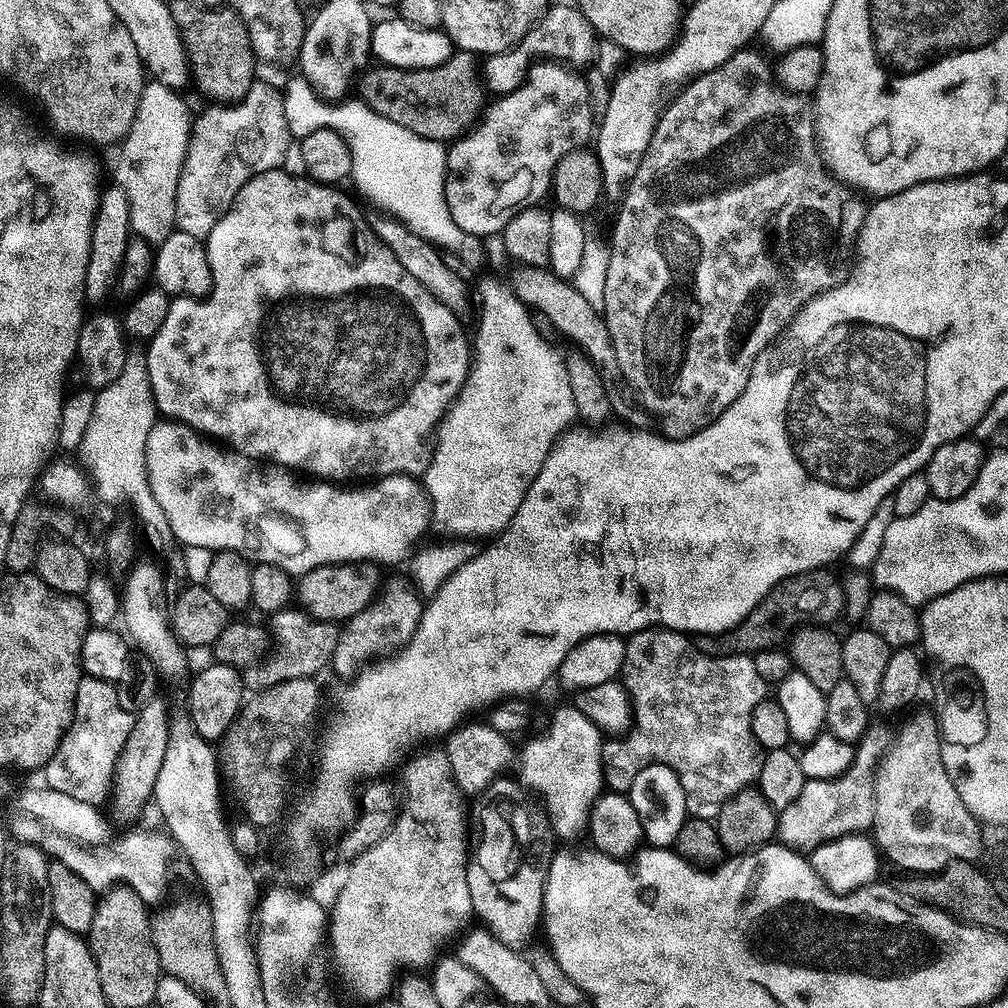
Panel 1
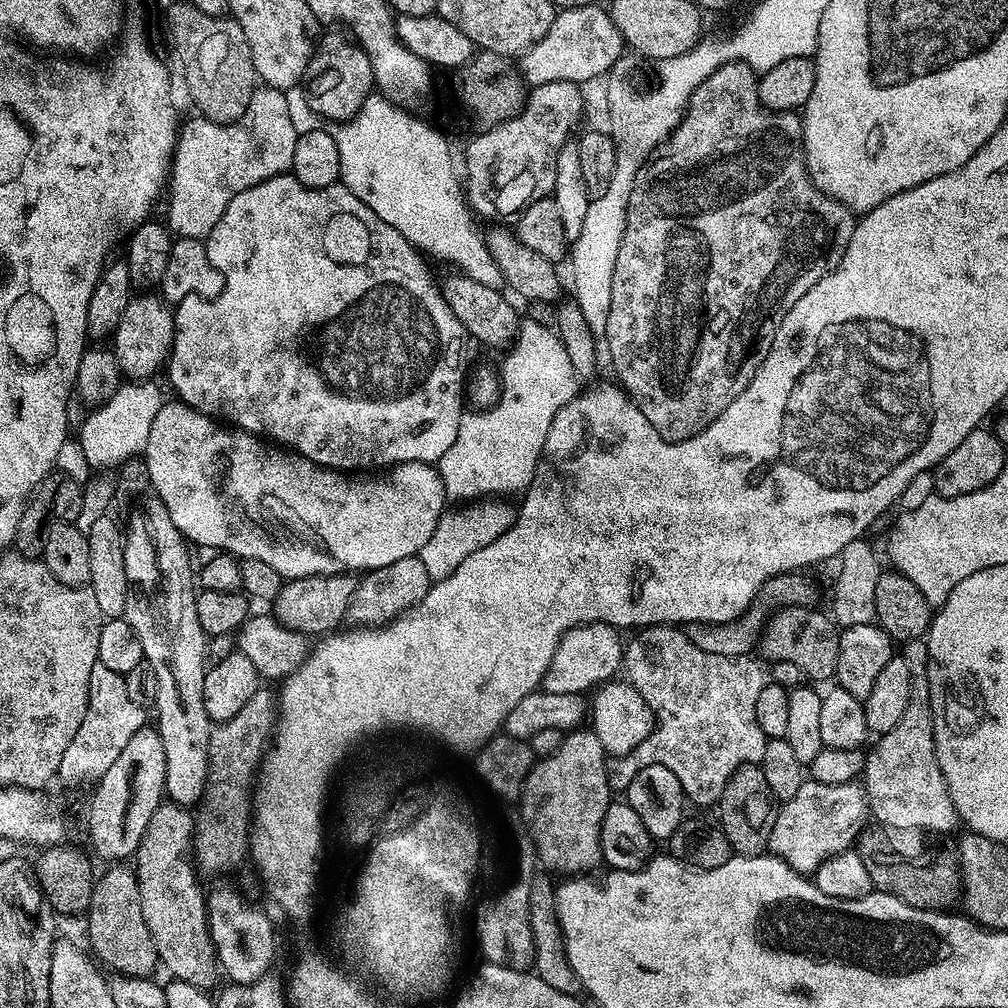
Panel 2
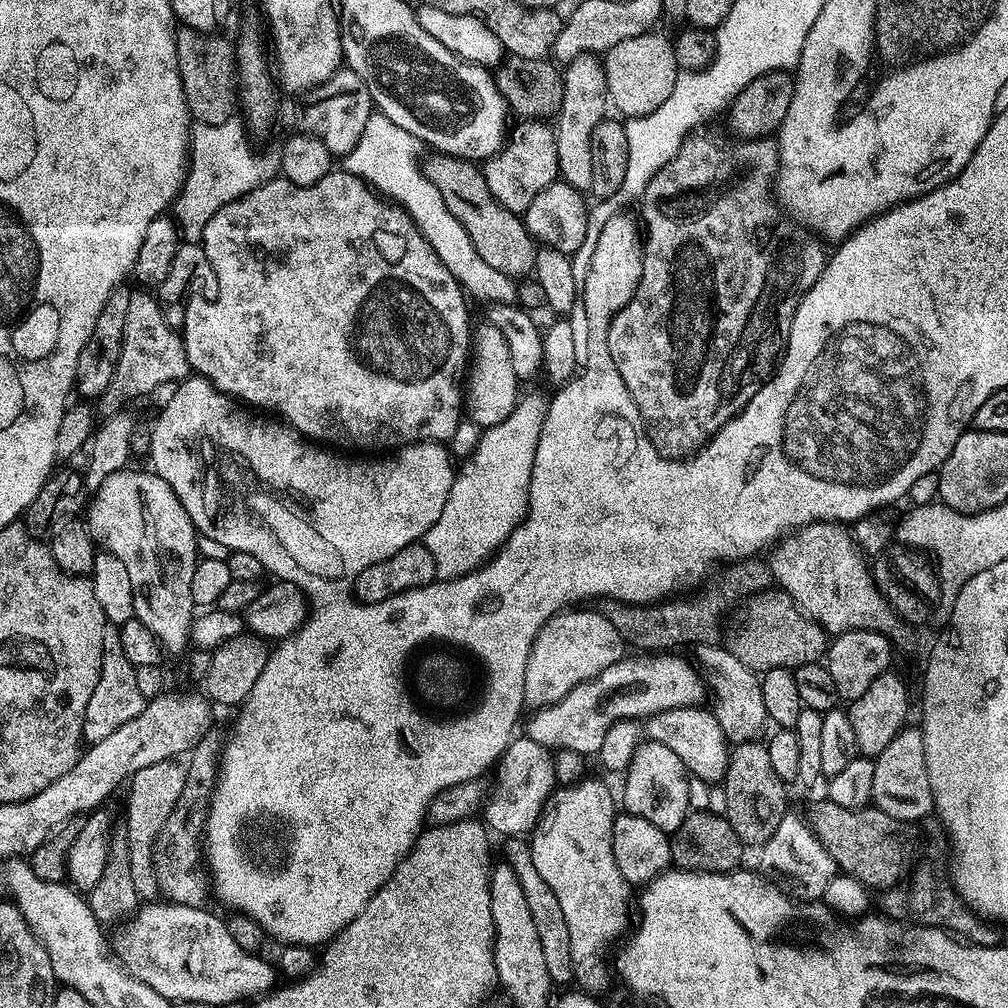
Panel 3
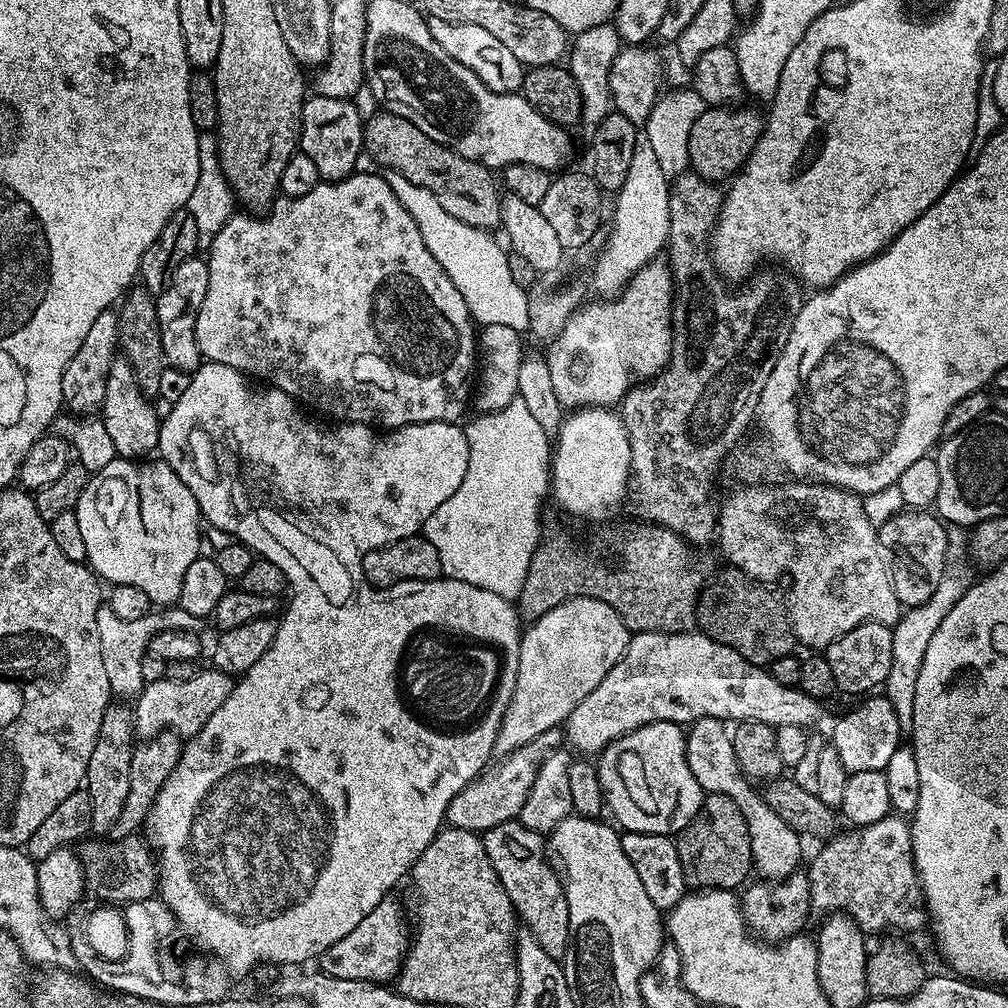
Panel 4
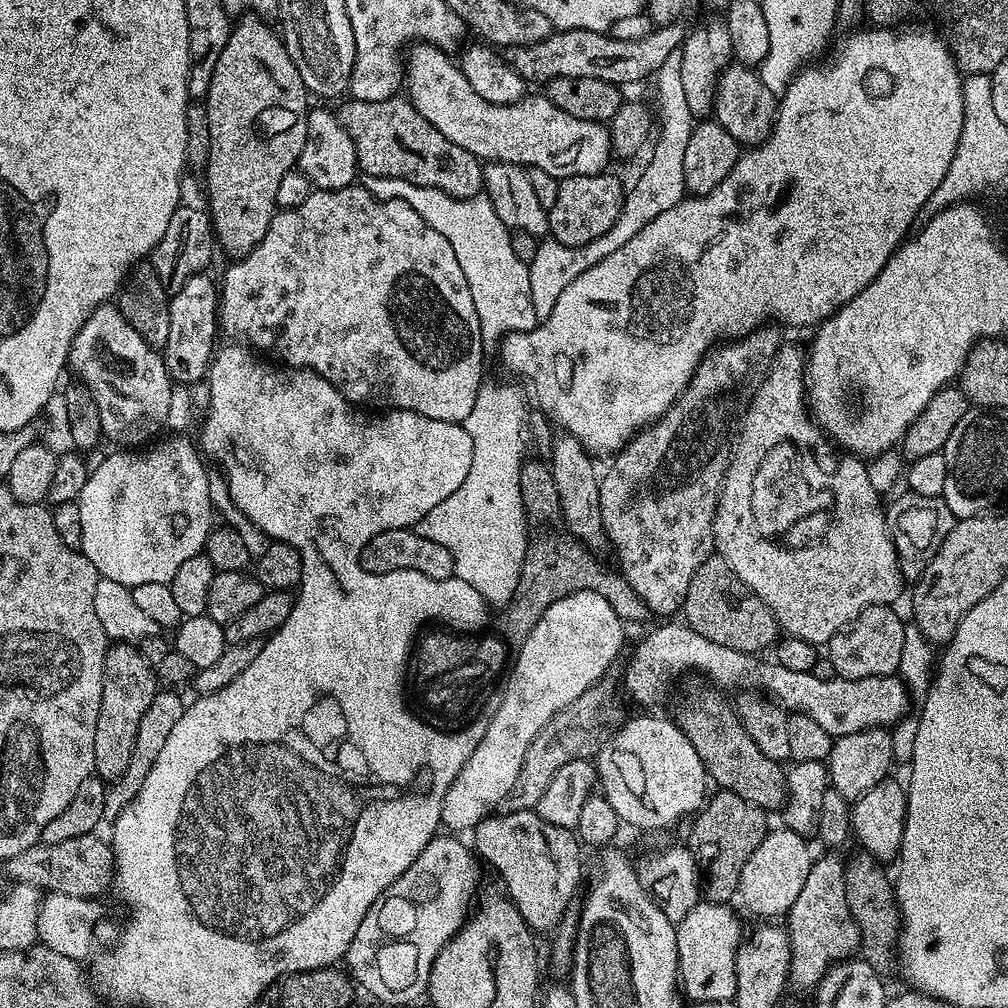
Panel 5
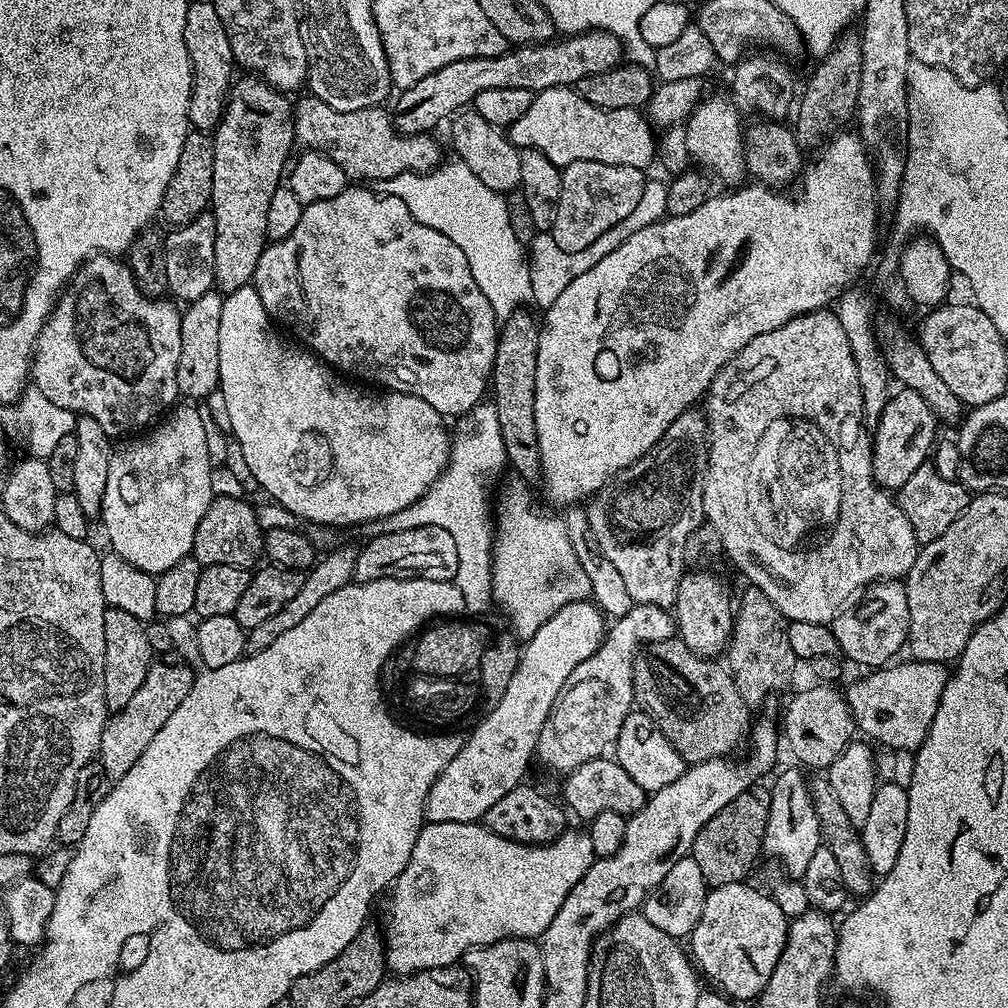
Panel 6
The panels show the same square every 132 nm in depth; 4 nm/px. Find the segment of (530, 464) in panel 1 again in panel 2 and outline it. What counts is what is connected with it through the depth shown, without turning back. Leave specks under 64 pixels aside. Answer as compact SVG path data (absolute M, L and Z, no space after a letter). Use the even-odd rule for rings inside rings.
M525 319L514 345L505 356L508 357L504 360L504 368L499 369L500 401L487 410L469 411L460 421L454 446L450 446L450 450L446 450L438 462L444 495L449 501L472 502L477 498L504 494L500 492L520 494L527 490L536 473L536 464L540 461L550 422L554 422L554 414L558 414L558 410L569 404L581 391L581 381L576 375L570 354L553 329Z

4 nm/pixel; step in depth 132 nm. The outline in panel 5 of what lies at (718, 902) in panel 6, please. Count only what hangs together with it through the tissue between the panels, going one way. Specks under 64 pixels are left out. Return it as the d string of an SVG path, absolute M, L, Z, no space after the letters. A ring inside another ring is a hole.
M701 902L676 925L678 984L692 1002L726 1002L736 999L736 955L742 943L740 920L728 904Z

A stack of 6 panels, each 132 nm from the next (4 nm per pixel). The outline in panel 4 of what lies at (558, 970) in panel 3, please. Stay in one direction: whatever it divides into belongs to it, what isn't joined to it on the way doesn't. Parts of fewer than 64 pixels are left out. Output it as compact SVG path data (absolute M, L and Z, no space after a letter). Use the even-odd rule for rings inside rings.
M515 819L494 826L483 833L482 839L486 858L490 858L490 866L494 866L494 874L498 874L498 882L506 890L519 923L538 938L538 946L542 946L550 958L563 961L570 938L570 910L564 897L561 873L548 865L550 856L546 851L545 837Z

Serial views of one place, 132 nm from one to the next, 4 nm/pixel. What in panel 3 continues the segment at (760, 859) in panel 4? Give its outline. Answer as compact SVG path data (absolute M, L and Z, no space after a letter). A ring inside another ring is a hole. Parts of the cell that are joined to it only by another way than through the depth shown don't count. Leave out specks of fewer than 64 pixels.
M692 705L686 708L662 711L651 716L645 723L647 737L669 746L674 754L678 755L683 766L691 777L696 777L702 782L721 783L728 766L728 753L730 746L725 738L715 713L703 709L702 706Z

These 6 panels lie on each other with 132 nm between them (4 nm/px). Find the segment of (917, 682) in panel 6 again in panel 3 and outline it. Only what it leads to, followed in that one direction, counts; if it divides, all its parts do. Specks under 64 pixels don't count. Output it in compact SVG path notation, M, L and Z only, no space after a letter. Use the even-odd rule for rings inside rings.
M680 654L625 655L624 659L614 662L614 666L606 666L606 670L602 670L602 674L598 674L593 680L574 686L574 690L570 690L570 694L566 694L566 698L562 698L557 704L535 711L528 720L526 734L534 742L550 750L574 751L585 758L591 757L599 751L613 724L621 721L639 722L640 719L643 721L662 711L699 705L704 696L704 680L696 673L697 665L689 660L683 660Z

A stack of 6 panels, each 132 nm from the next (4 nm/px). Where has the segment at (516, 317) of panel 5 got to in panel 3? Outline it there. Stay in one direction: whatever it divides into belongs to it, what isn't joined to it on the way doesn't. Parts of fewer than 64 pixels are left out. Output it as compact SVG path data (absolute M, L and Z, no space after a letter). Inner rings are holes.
M373 111L372 117L366 122L366 130L362 130L362 138L358 138L358 146L354 146L354 150L350 150L348 155L343 157L343 171L354 174L379 195L399 204L408 212L426 242L430 242L434 254L438 254L446 270L454 274L456 281L473 301L489 300L487 303L492 306L512 304L516 299L517 287L513 277L494 270L494 266L489 266L478 255L478 250L474 250L474 242L470 242L470 234L466 234L462 222L458 222L458 218L454 218L454 214L446 210L442 194L438 194L434 184L425 178L419 167L400 168L400 156L408 152L404 144L412 143L412 135L402 130L402 126L394 126L390 118Z

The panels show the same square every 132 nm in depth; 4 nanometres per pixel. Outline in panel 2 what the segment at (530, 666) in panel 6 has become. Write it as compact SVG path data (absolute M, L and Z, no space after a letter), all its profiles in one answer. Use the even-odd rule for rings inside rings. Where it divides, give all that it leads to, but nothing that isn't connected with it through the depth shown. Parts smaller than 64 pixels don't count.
M580 624L577 628L572 628L560 637L554 656L550 662L550 666L546 670L542 681L543 691L550 694L581 694L587 693L587 688L595 689L597 686L603 685L605 682L611 681L621 671L622 661L624 659L625 645L620 644L621 633L617 629L610 627L608 624Z

